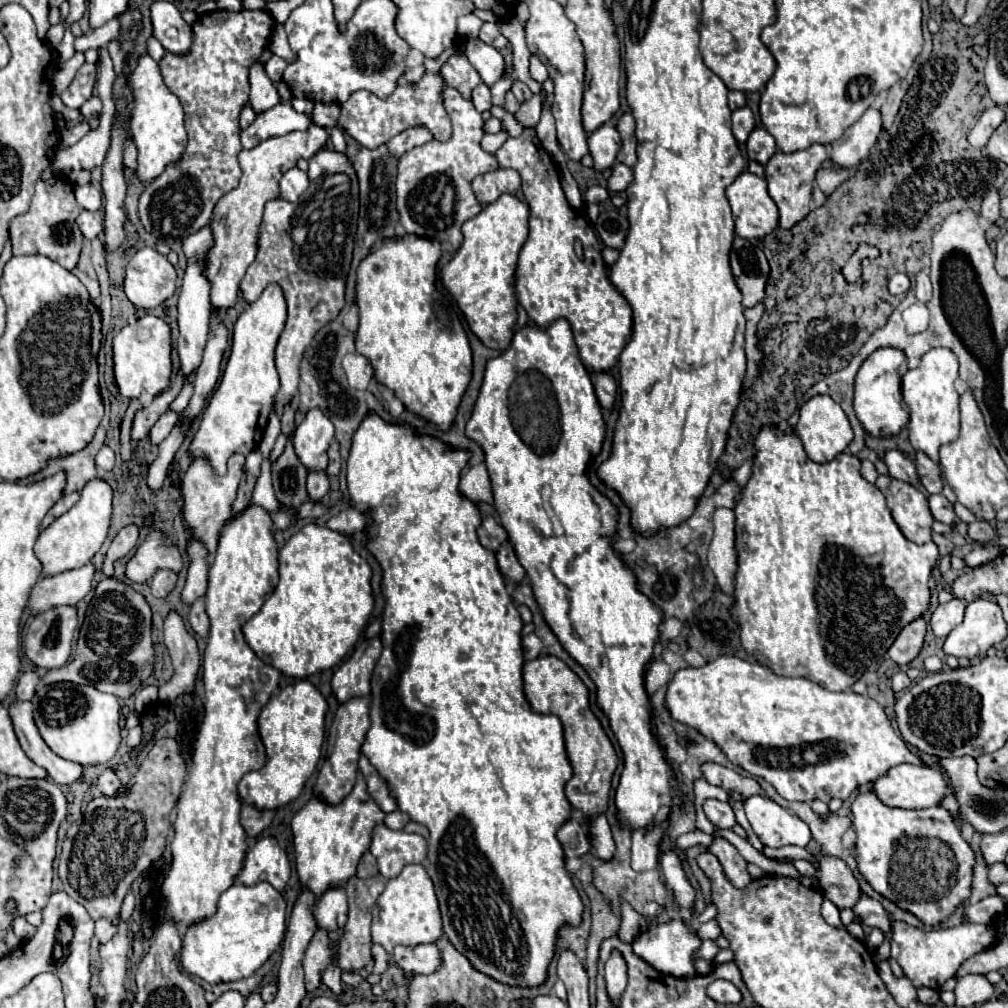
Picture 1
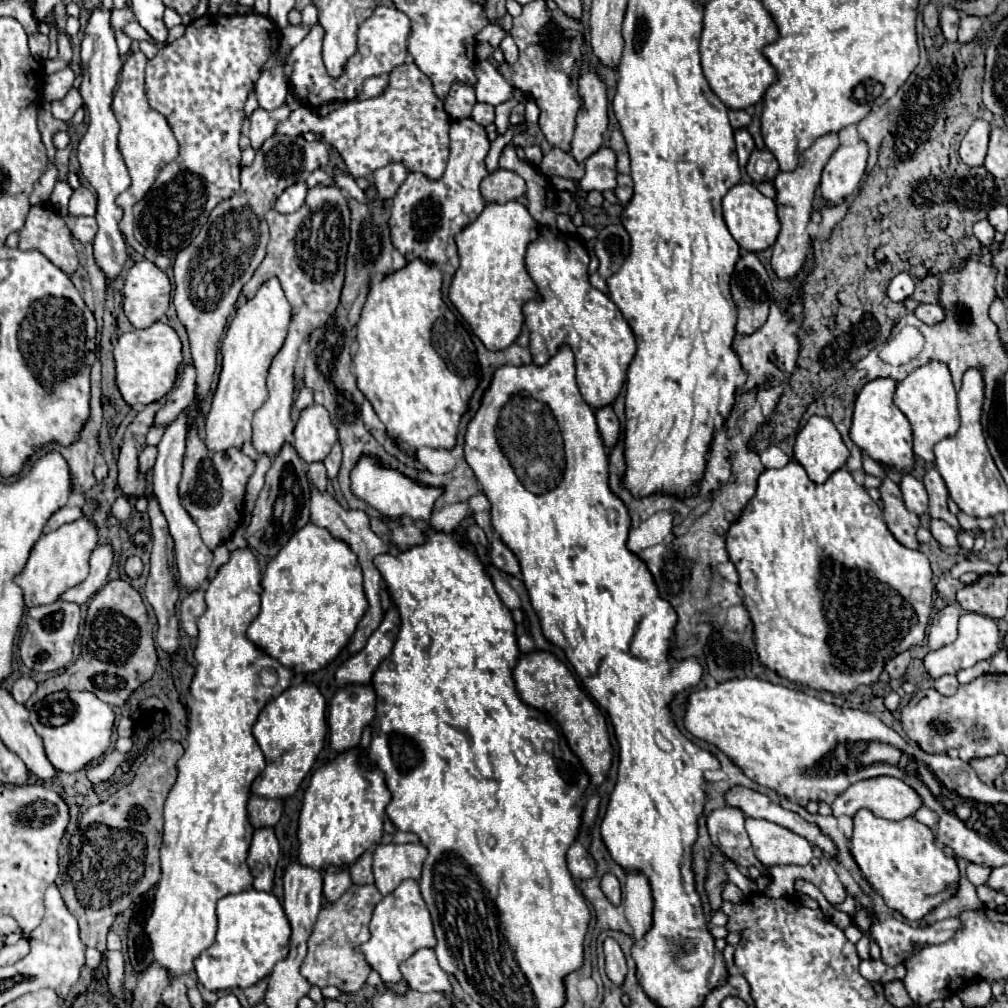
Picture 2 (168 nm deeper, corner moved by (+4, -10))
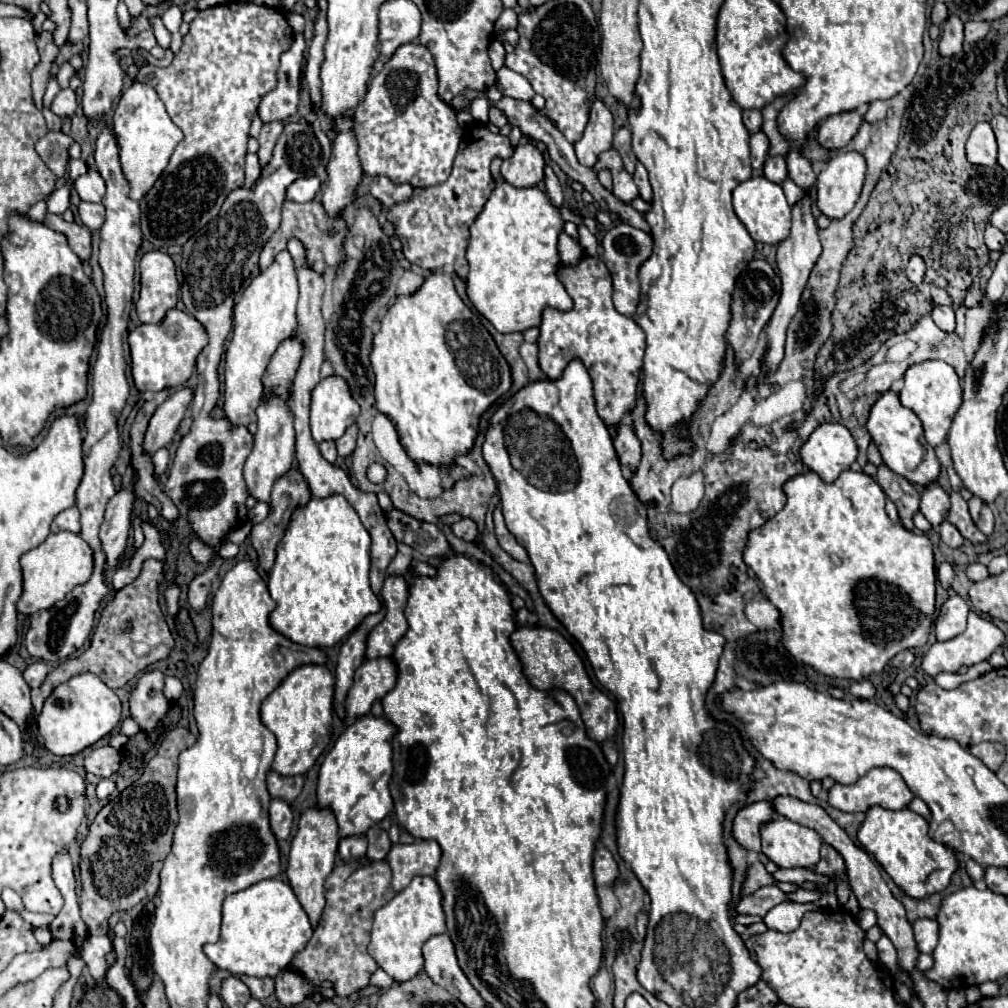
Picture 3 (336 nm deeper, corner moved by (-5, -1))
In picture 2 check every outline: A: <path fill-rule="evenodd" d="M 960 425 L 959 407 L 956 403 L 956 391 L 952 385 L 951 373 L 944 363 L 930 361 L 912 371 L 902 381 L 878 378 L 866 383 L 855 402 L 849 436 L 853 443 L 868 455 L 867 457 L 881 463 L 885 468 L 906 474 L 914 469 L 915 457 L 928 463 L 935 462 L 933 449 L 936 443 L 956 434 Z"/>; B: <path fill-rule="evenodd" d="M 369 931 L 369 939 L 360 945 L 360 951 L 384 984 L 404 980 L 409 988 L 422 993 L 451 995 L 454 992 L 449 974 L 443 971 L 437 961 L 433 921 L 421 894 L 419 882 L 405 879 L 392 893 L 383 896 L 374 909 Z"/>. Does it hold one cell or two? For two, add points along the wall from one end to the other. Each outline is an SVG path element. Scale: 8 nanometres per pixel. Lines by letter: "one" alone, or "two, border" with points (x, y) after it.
A: two, border (897, 382), (892, 402), (909, 423), (912, 431), (912, 449), (916, 456)
B: two, border (434, 948), (422, 947), (406, 958), (399, 965), (399, 971), (403, 979)

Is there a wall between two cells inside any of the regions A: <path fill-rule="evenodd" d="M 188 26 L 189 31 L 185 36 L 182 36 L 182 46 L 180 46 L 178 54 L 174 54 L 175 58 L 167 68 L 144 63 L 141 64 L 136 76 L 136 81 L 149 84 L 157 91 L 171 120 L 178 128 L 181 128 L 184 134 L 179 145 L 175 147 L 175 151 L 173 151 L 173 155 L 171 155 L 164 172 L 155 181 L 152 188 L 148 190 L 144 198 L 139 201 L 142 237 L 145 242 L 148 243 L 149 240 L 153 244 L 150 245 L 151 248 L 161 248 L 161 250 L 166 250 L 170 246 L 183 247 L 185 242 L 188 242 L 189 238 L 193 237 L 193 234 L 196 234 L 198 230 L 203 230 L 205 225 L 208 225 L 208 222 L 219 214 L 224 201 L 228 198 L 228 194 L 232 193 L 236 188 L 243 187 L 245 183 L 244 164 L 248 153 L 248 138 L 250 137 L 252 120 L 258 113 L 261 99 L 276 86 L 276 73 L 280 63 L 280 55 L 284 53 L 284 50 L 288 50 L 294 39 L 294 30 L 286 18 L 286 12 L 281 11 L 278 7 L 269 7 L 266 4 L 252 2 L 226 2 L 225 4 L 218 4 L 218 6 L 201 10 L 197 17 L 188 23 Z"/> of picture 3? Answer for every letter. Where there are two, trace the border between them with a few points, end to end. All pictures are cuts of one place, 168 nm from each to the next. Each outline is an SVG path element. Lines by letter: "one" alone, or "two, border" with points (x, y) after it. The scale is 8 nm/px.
A: one

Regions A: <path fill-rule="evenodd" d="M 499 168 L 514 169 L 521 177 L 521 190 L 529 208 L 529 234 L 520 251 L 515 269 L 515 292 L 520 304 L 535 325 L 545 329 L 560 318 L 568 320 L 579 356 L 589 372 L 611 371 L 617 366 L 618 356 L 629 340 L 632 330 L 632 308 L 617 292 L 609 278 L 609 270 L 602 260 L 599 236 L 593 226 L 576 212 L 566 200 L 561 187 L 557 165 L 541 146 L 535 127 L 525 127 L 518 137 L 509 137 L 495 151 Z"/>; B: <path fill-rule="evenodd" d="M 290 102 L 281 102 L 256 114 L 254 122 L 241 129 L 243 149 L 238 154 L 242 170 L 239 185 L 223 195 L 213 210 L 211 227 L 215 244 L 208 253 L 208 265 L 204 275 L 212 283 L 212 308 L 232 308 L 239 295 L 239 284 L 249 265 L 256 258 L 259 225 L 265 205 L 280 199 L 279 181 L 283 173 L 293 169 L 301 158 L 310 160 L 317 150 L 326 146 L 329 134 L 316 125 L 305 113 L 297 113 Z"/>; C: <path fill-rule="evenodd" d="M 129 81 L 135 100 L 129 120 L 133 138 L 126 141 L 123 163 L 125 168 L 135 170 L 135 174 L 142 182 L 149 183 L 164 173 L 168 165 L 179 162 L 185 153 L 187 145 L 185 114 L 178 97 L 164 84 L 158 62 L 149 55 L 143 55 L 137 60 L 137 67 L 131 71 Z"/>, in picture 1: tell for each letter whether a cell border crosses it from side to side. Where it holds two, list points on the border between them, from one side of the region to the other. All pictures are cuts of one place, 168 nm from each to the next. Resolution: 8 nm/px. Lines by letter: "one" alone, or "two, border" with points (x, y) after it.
A: one
B: two, border (311, 121), (304, 129), (296, 129), (281, 135), (268, 137), (251, 148), (243, 149)
C: two, border (132, 139), (137, 151), (137, 167), (135, 170)

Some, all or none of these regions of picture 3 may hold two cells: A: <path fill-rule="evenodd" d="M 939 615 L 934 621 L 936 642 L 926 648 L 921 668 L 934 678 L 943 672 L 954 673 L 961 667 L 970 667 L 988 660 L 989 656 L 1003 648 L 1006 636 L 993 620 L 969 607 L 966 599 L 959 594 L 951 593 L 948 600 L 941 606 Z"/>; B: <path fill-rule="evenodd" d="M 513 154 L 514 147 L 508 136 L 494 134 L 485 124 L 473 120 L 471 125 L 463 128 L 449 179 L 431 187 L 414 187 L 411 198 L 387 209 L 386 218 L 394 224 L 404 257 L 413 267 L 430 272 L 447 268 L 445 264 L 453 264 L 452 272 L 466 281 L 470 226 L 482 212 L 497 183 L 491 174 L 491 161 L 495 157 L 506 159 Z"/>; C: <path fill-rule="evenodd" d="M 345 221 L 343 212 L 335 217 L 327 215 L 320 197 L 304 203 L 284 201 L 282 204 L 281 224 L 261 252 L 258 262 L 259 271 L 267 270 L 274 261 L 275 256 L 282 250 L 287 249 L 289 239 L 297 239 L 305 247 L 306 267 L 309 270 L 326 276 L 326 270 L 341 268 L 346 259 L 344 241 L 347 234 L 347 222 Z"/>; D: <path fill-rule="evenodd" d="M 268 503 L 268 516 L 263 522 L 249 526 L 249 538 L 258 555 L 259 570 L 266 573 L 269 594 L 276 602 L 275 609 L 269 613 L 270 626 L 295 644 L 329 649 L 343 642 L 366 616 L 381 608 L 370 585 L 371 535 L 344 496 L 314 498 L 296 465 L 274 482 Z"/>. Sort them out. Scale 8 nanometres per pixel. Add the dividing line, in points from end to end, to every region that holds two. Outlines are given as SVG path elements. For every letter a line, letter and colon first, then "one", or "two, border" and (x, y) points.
A: two, border (972, 609), (967, 614), (966, 626), (961, 633), (945, 641), (937, 641)
B: one
C: one
D: two, border (313, 498), (293, 512), (288, 528), (275, 548), (274, 561), (270, 569), (265, 572)

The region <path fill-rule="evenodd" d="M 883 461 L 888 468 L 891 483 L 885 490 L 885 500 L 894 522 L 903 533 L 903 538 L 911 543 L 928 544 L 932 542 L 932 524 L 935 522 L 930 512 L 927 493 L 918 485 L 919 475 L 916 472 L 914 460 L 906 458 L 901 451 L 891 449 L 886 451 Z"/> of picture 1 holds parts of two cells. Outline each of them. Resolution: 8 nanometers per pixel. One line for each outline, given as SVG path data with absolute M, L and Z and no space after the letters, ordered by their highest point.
M891 449L886 451L883 461L888 468L889 476L911 485L918 485L919 475L916 472L914 460L906 458L901 451Z
M891 478L884 494L887 507L903 538L917 544L932 542L932 524L935 520L930 512L928 495L922 487Z

